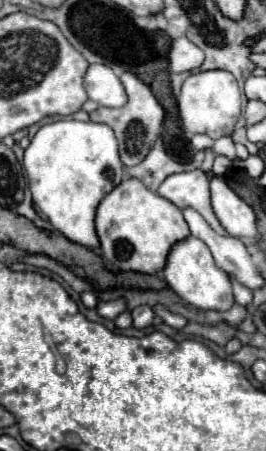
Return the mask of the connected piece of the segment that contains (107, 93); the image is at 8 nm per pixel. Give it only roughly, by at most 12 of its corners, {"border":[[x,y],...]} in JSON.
{"border":[[90,64],[84,76],[88,98],[120,108],[126,90],[112,68]]}

